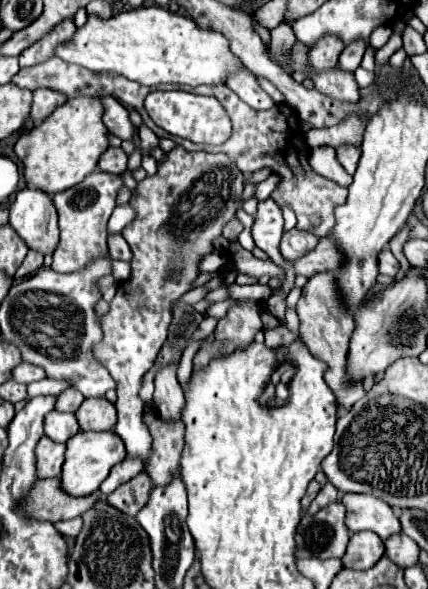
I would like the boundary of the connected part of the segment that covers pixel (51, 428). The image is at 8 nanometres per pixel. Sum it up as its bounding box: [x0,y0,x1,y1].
[45,412,79,442]

